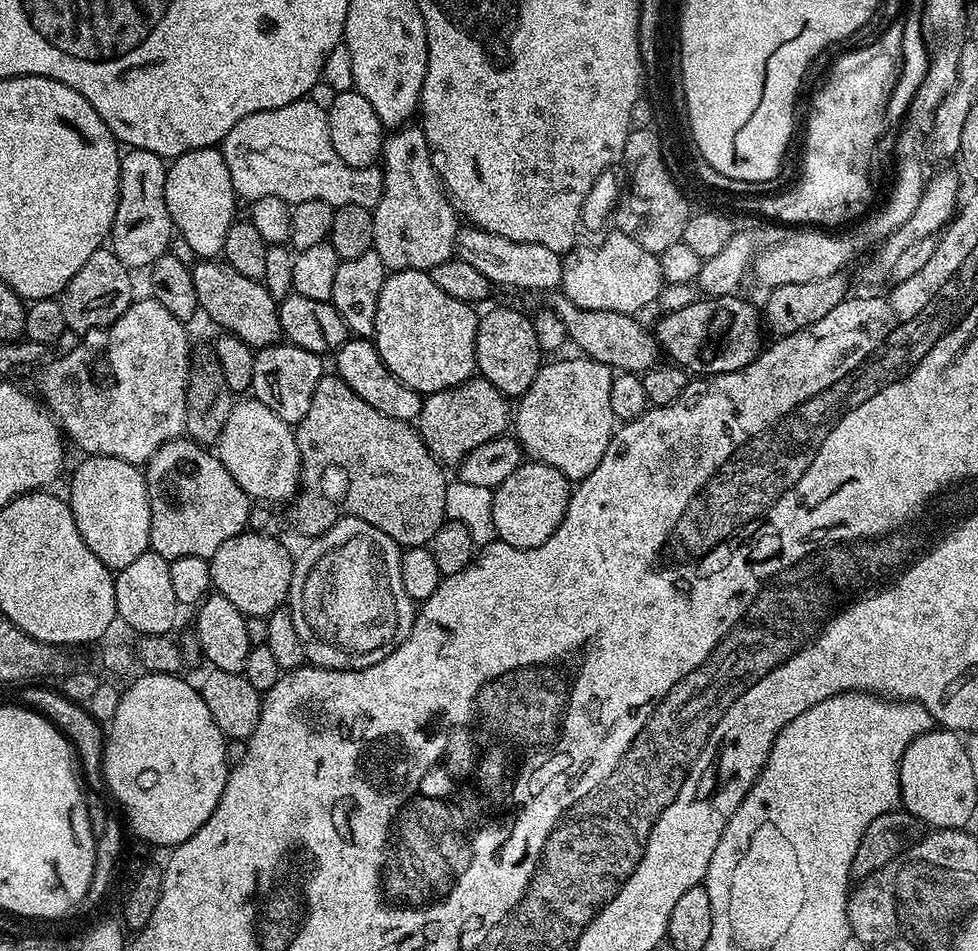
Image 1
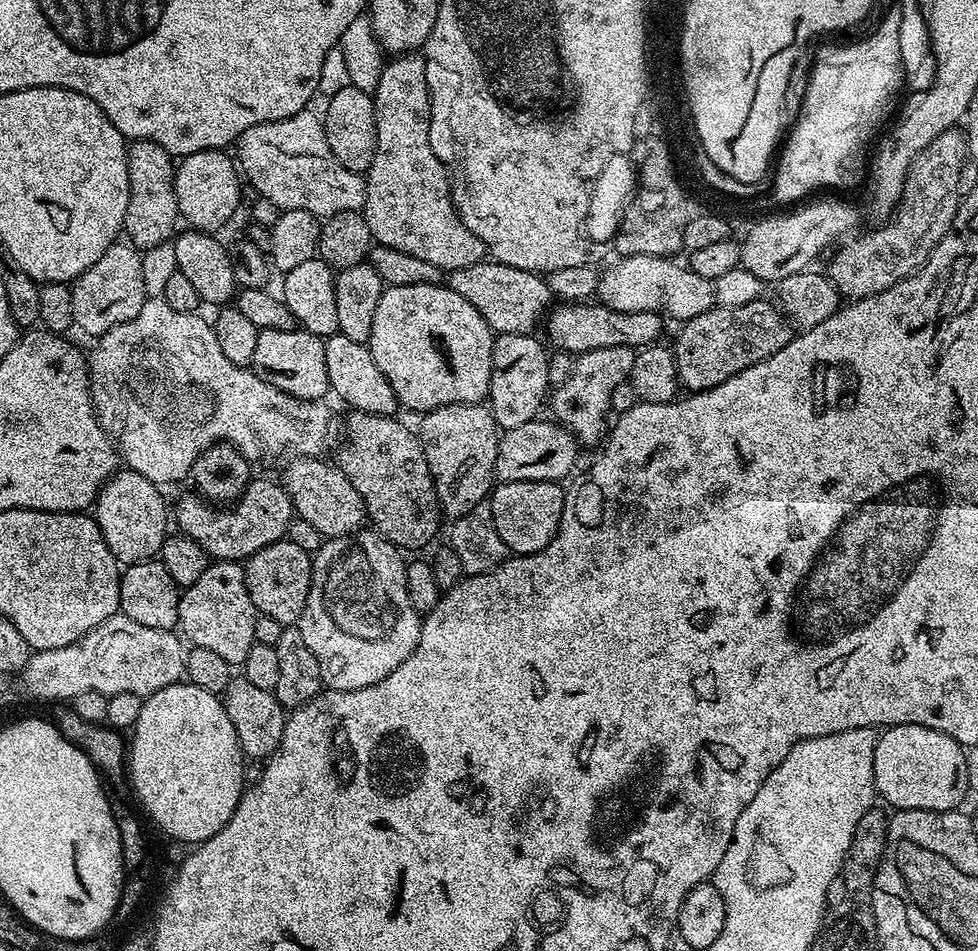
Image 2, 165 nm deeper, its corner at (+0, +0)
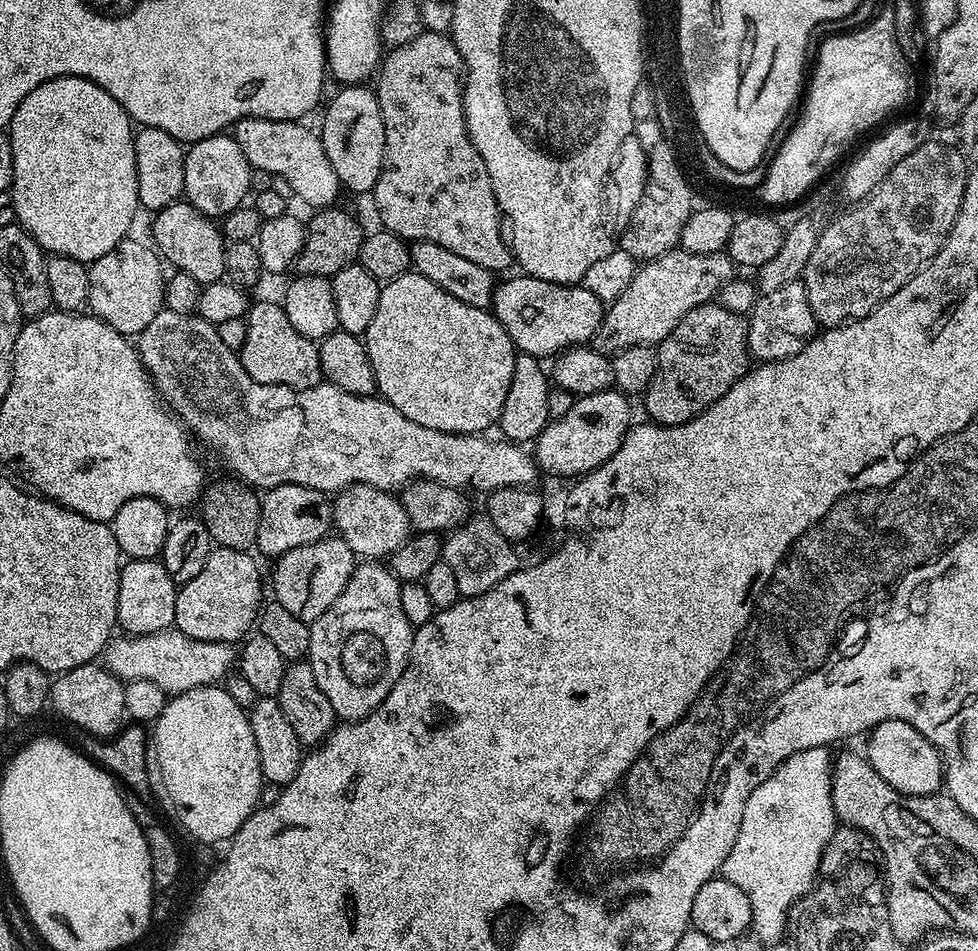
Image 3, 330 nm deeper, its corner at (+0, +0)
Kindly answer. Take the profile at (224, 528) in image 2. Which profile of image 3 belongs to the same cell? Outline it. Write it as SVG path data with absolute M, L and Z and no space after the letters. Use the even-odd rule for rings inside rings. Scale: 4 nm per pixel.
M283 484L267 489L260 502L260 521L255 547L260 548L259 555L278 558L298 546L310 546L323 540L333 531L330 500L325 493L310 486Z

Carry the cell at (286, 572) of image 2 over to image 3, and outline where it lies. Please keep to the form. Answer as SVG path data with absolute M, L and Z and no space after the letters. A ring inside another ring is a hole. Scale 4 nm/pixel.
M329 534L310 546L298 546L275 561L276 569L272 572L275 603L282 605L287 613L294 614L294 618L309 622L322 618L322 614L334 606L338 594L346 590L346 582L350 582L357 563L356 553L336 534Z

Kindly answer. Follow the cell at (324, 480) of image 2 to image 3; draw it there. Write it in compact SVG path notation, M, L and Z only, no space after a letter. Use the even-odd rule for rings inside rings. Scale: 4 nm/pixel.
M352 484L331 501L330 507L335 531L357 557L387 558L410 538L408 515L393 493L369 484Z

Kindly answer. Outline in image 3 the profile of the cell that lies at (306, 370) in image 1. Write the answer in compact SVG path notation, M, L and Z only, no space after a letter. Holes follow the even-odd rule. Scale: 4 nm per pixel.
M272 300L251 305L246 317L246 342L238 353L242 366L254 382L277 384L287 388L313 388L322 383L320 349L308 340L286 318L283 307Z

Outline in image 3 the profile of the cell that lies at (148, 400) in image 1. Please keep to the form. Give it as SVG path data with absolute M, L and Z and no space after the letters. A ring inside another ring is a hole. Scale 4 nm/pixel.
M161 310L158 318L154 318L154 322L150 322L150 326L146 326L146 330L142 330L140 335L135 337L134 343L137 352L140 353L140 361L144 363L145 372L151 376L156 391L160 393L161 401L171 409L176 419L188 429L197 441L200 439L206 447L213 448L237 472L233 473L253 489L267 490L283 484L297 484L298 486L310 486L325 494L336 494L352 484L369 484L382 489L383 492L395 493L397 490L403 489L405 484L412 483L413 480L438 480L451 488L464 490L469 484L470 487L484 492L483 494L491 494L497 488L522 488L537 483L535 480L536 476L538 477L538 469L533 453L527 447L515 442L505 442L500 438L484 440L488 438L480 434L457 434L430 430L430 426L418 426L418 422L410 422L410 418L406 418L406 414L394 410L394 406L390 406L390 402L386 402L379 395L346 394L346 390L338 390L338 386L327 382L322 382L313 388L287 388L277 384L254 382L254 378L250 378L250 374L246 374L239 355L231 352L222 343L222 338L218 338L216 325L206 322L195 314L187 316L186 314L174 314L167 310Z

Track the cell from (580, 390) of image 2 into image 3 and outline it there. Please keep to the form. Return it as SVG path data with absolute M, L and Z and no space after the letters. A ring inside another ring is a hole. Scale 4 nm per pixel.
M673 250L641 263L634 278L618 299L607 305L600 321L599 335L608 339L612 350L659 346L664 339L698 306L709 303L726 282L734 279L734 265L727 251L690 254Z

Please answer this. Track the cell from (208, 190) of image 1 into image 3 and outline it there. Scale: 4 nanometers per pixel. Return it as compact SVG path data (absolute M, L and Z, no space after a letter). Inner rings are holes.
M235 135L211 136L191 145L184 153L184 195L187 203L194 205L204 216L222 218L227 212L241 207L251 193L250 176L253 167Z

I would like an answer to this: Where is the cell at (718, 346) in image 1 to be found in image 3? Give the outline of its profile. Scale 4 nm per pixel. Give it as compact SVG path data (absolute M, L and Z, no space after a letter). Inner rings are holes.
M527 274L515 275L509 280L501 279L497 283L496 293L492 295L491 311L496 321L506 330L506 334L510 334L510 338L516 344L517 353L537 358L552 356L555 352L567 353L569 350L587 345L587 340L599 333L600 321L604 318L606 308L597 296L590 294L590 290L586 290L580 284L555 284Z

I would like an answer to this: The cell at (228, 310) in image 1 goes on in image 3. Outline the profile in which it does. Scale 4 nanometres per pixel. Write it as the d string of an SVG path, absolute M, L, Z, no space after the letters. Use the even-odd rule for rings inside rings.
M177 202L155 213L152 219L151 243L165 261L173 264L178 272L190 274L202 286L225 279L224 249L226 241L217 221L204 216L194 205Z

